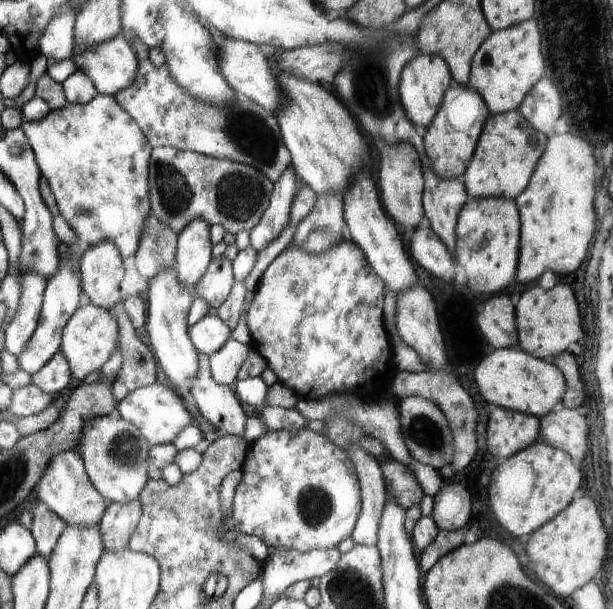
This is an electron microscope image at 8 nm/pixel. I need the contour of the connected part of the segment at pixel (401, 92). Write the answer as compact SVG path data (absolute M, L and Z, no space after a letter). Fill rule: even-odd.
M420 51L402 69L398 83L398 97L406 111L408 119L423 133L432 123L444 99L444 93L450 87L451 73L444 59L437 55L422 54Z

